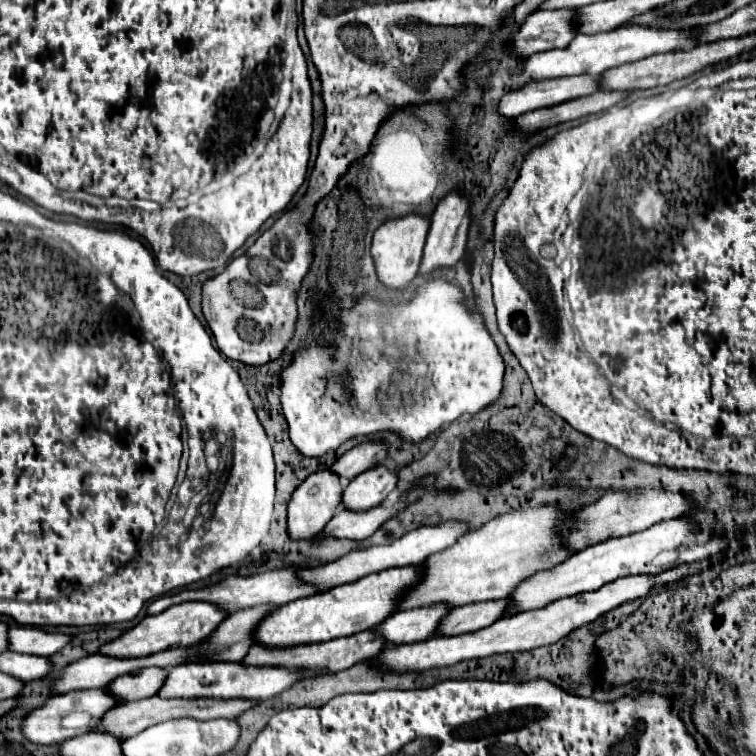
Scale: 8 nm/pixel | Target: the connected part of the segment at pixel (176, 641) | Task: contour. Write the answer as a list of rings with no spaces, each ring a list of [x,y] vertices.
[[[181,603],[175,607],[169,607],[167,611],[159,615],[147,615],[139,625],[125,631],[121,637],[105,643],[99,653],[105,657],[119,657],[119,659],[131,659],[131,657],[147,657],[151,653],[159,653],[163,649],[177,649],[177,647],[189,647],[201,643],[211,631],[225,619],[225,613],[213,605],[213,603]]]

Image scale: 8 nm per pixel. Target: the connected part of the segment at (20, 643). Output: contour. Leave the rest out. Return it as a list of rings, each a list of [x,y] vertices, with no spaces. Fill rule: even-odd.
[[[11,627],[9,629],[9,647],[15,653],[25,653],[25,655],[39,655],[39,657],[49,657],[57,653],[61,647],[69,643],[71,637],[63,633],[47,633],[35,627]]]

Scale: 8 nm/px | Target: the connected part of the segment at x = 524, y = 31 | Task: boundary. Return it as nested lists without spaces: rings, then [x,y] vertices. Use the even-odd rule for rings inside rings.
[[[575,9],[535,11],[527,15],[513,35],[513,49],[521,57],[529,57],[539,51],[565,47],[575,37],[575,25],[571,23]],[[555,41],[555,45],[551,45]]]

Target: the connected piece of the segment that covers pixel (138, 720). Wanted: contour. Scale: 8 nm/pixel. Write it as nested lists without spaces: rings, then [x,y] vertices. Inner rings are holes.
[[[147,697],[143,701],[129,701],[129,703],[119,703],[115,707],[111,707],[105,715],[103,721],[99,721],[99,733],[109,733],[115,739],[129,739],[133,735],[137,735],[139,731],[169,721],[169,719],[179,719],[179,717],[191,717],[191,719],[213,719],[213,717],[227,717],[227,719],[235,719],[239,717],[243,711],[247,711],[251,705],[255,705],[257,701],[245,701],[245,699],[229,699],[229,701],[221,701],[221,699],[161,699],[161,697]]]

